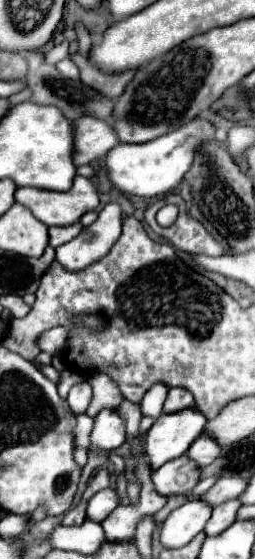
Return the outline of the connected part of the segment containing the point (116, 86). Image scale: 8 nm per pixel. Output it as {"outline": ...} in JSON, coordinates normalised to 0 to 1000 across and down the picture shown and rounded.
{"outline":[[[294,102],[294,113],[318,131],[318,148],[388,163],[420,177],[467,174],[482,166],[490,152],[506,148],[506,138],[522,138],[522,131],[459,131],[443,138],[427,138],[412,131],[380,131],[380,123],[365,123],[365,116],[349,116],[349,109],[333,102]]]}

